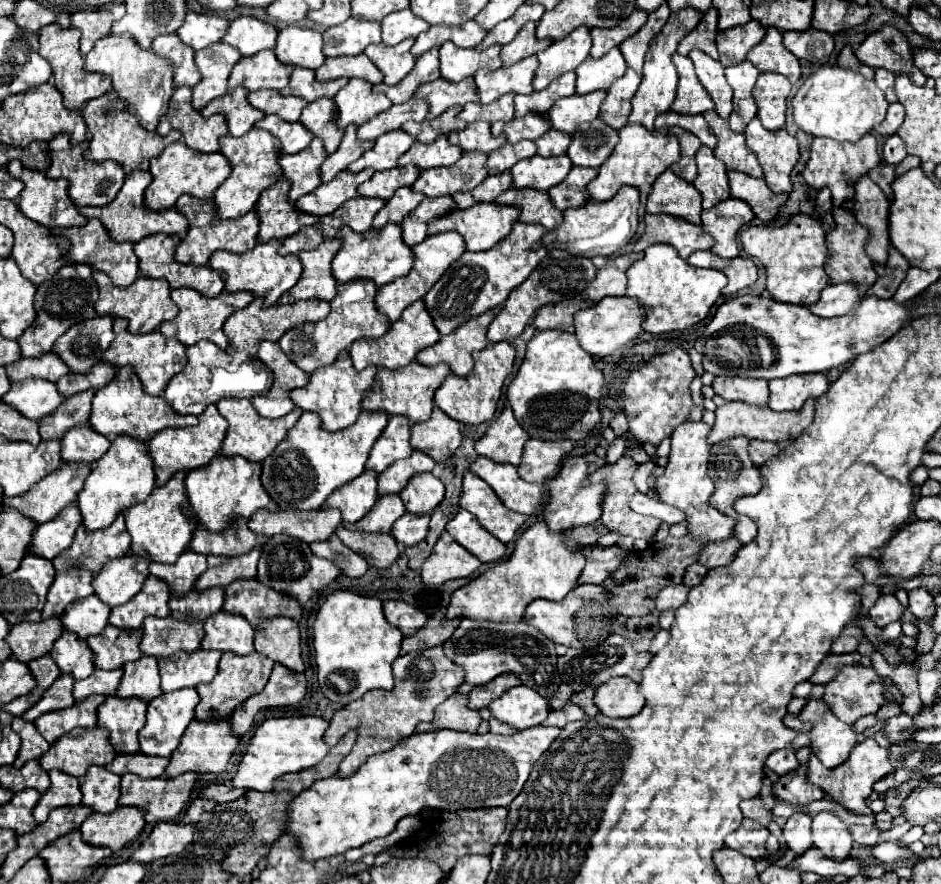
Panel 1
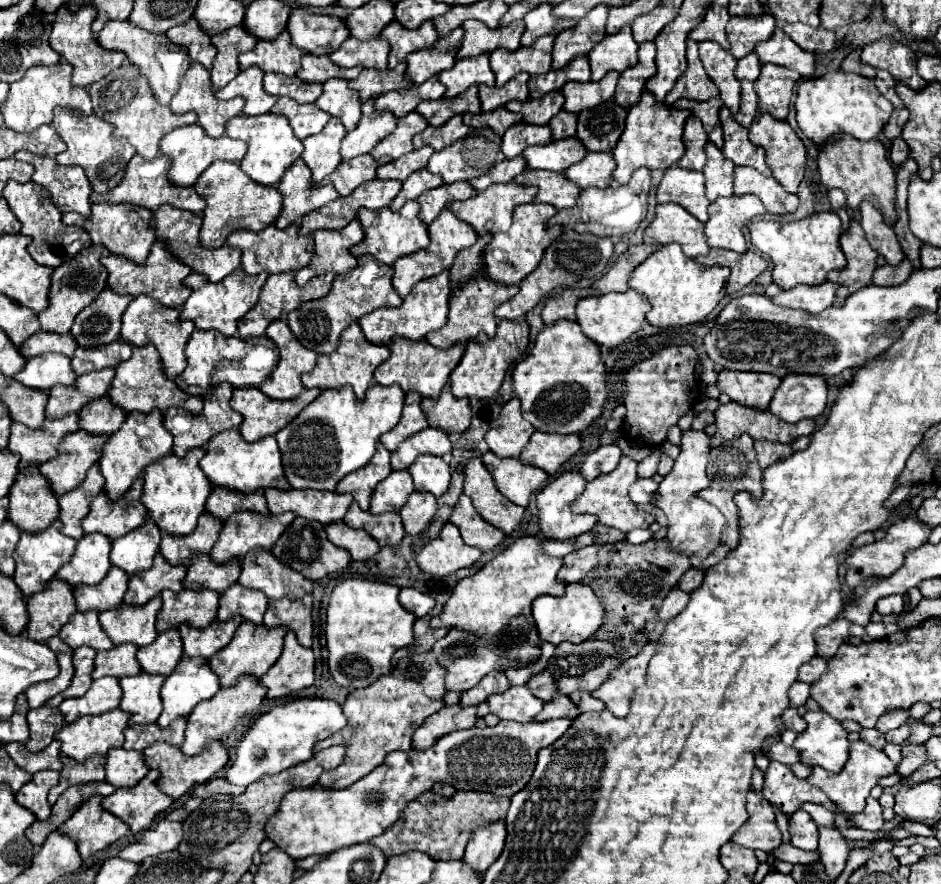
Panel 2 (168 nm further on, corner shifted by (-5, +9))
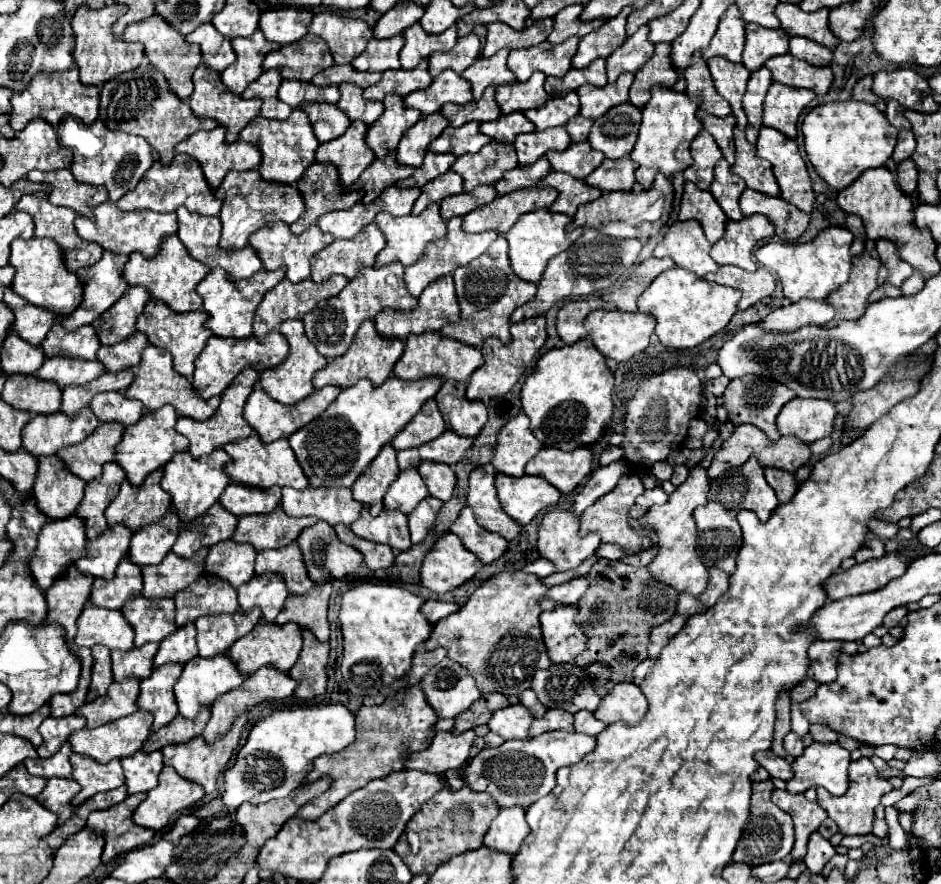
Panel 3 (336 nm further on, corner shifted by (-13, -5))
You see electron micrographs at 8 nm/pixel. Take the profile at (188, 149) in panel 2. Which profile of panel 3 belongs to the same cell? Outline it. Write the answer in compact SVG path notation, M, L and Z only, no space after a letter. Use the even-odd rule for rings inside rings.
M222 126L214 128L212 132L196 132L192 134L190 138L182 140L178 146L176 146L176 154L188 154L190 158L194 158L202 172L204 172L204 178L208 182L208 186L212 190L216 190L220 186L220 182L224 180L224 176L230 172L230 170L254 170L260 166L260 150L252 144L244 144L244 142L234 142L234 144L226 144L224 142L224 130Z

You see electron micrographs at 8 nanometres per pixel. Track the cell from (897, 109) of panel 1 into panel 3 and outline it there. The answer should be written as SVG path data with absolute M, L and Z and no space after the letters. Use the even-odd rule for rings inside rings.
M900 130L900 134L898 134L898 144L896 144L896 150L894 150L894 154L892 154L894 162L900 164L904 158L910 158L912 152L914 152L914 148L916 148L916 140L914 140L912 130Z

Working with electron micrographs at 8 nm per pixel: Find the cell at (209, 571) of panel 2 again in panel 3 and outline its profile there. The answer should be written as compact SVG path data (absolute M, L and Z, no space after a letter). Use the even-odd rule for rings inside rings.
M224 540L212 546L206 558L208 582L216 584L218 580L224 580L232 588L240 588L254 576L254 558L256 550L252 550L248 544Z

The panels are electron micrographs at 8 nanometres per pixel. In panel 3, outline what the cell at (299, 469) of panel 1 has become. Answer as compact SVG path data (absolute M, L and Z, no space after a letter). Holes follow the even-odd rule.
M390 376L380 386L372 386L372 382L360 380L356 386L344 388L318 418L288 438L300 468L310 480L310 486L350 488L368 468L368 464L378 456L382 446L392 442L394 436L406 428L422 404L436 396L442 384L444 380L440 378L402 382Z

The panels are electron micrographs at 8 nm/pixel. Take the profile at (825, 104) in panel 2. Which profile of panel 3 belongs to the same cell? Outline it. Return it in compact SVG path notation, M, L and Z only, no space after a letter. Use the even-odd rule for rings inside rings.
M858 100L814 106L802 122L802 134L808 160L834 190L846 188L868 168L884 166L898 138L898 130L884 118L884 112Z

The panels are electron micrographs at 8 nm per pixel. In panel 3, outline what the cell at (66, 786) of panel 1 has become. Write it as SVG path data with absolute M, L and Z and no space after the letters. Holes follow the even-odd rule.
M80 754L70 756L70 764L74 768L74 780L82 786L82 790L72 798L72 806L80 806L84 800L98 792L108 792L124 784L124 774L120 760L112 760L108 764L100 764L92 758L84 758Z

